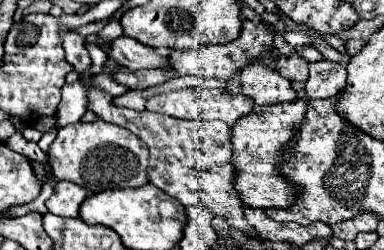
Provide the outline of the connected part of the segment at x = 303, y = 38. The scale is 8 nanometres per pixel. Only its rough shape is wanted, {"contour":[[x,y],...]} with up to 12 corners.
{"contour":[[287,31],[287,43],[293,47],[313,45],[307,33],[301,31]]}

